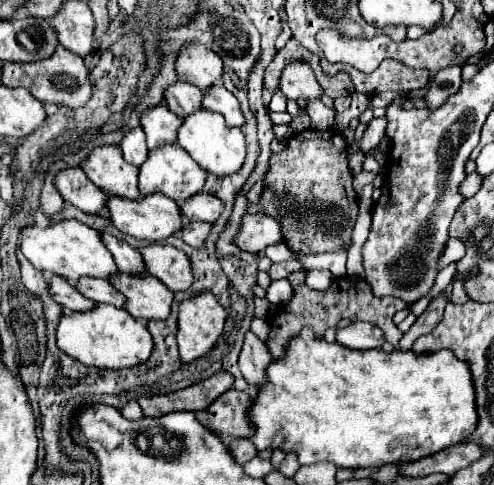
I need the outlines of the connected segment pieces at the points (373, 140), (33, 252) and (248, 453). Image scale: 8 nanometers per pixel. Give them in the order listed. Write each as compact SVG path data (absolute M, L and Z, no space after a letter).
M381 117L381 119L373 119L373 121L369 123L367 131L363 133L363 137L361 137L361 139L355 139L353 145L357 145L363 153L371 151L371 149L379 143L381 135L385 133L385 129L387 129L385 125L387 125L387 119L385 119L385 117Z
M65 219L57 221L47 227L37 227L29 225L19 231L19 247L23 255L39 269L39 271L49 271L55 273L71 283L75 283L79 277L101 277L109 279L111 273L117 271L115 261L111 253L105 249L99 233L77 219Z
M231 439L227 443L227 449L235 457L235 463L241 463L241 465L251 461L257 455L257 449L255 449L255 445L251 445L249 439Z

